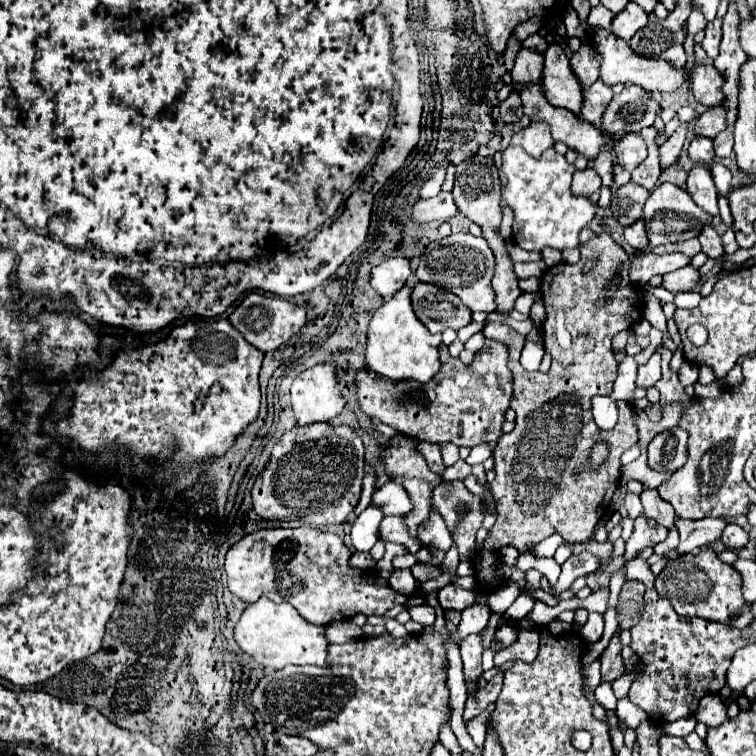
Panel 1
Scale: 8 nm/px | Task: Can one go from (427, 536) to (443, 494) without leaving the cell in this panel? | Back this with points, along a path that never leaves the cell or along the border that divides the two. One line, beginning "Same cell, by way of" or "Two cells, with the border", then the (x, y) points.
Two cells, with the border (433, 507), (437, 509), (445, 520), (454, 543)

